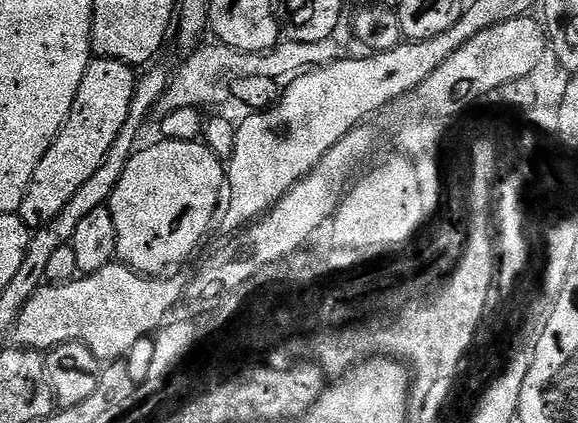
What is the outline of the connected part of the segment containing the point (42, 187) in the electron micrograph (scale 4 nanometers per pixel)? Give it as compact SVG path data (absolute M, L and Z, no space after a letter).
M100 57L87 65L71 113L61 132L53 139L51 149L47 149L43 161L39 161L39 169L35 169L31 185L21 202L19 214L30 229L47 225L47 221L54 219L59 209L63 209L63 205L67 205L67 201L75 197L75 192L95 174L95 169L103 165L107 149L111 149L115 137L119 137L127 113L131 113L131 101L139 78L138 72L133 71L136 70L128 63Z

